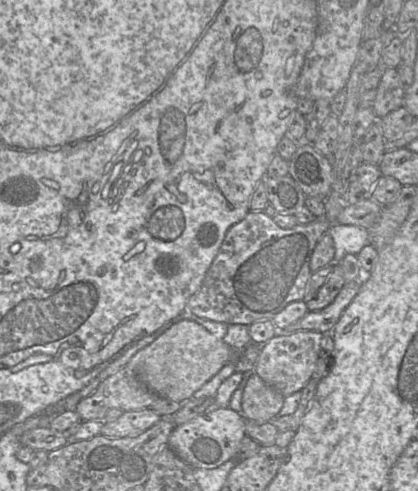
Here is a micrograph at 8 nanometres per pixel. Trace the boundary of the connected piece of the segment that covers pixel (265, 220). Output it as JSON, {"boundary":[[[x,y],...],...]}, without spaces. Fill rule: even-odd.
{"boundary":[[[264,211],[248,212],[242,221],[228,229],[200,289],[189,298],[186,309],[198,317],[228,325],[249,326],[256,321],[272,320],[288,304],[305,298],[312,275],[310,261],[314,248],[321,237],[328,233],[330,226],[327,217],[320,216],[308,224],[297,223],[292,228],[281,228]]]}

